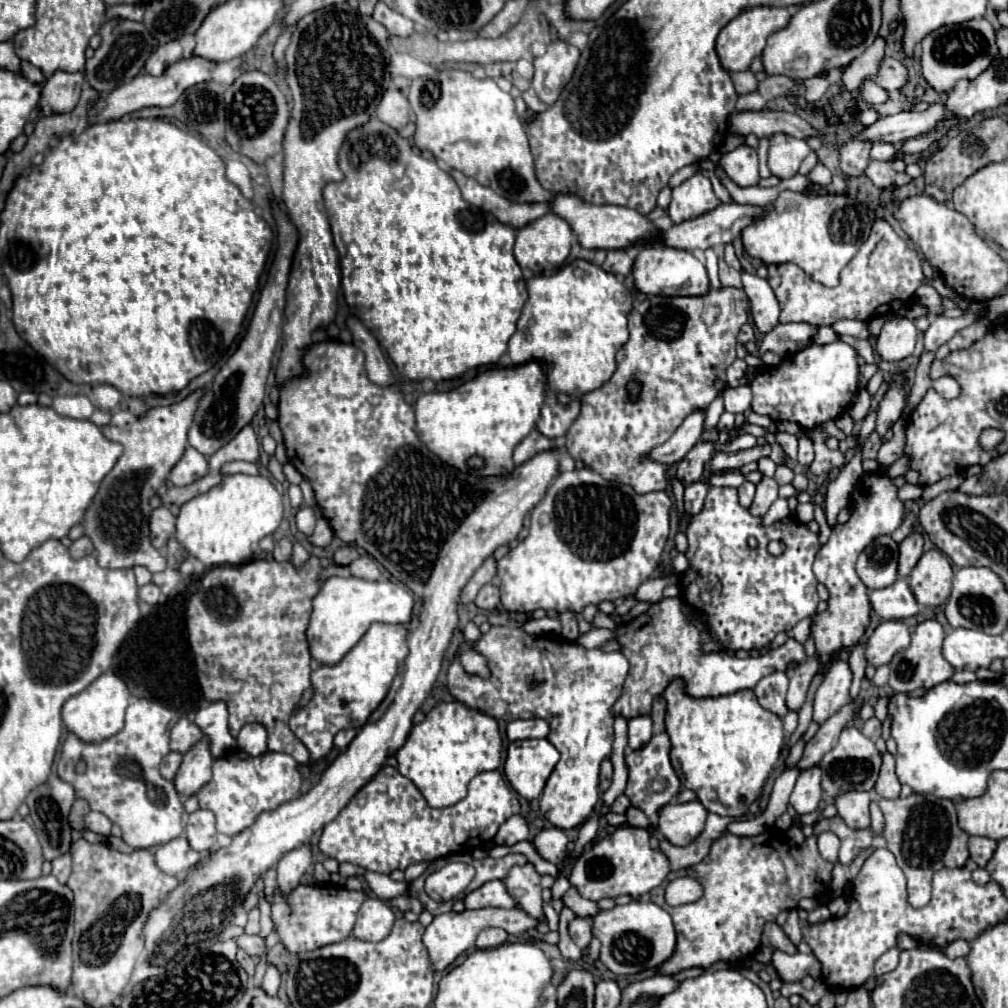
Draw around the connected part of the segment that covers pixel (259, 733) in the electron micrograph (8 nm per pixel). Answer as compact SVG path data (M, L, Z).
M259 723L245 725L237 735L237 745L239 745L239 749L243 749L245 753L249 753L253 757L263 755L267 751L267 731L265 731L265 727L259 725Z

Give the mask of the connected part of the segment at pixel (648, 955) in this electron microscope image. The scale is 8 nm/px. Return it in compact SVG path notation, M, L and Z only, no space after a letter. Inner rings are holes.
M631 901L627 905L615 905L609 911L601 911L593 917L595 935L601 941L599 961L615 975L635 975L645 969L663 965L675 953L675 929L669 913L651 901Z

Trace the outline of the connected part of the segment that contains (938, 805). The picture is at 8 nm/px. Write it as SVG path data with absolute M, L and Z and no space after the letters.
M911 793L905 799L879 799L879 807L885 815L885 847L895 855L899 867L907 877L909 903L913 907L923 907L929 903L931 879L935 871L941 871L943 867L965 867L969 859L969 835L957 825L955 803L949 799L939 799L935 795Z

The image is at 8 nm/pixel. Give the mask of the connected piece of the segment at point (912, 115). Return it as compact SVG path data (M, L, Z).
M935 103L927 111L901 111L895 115L879 117L873 125L867 125L859 131L859 139L871 143L901 143L905 139L927 133L935 127L935 123L945 117L945 105Z

